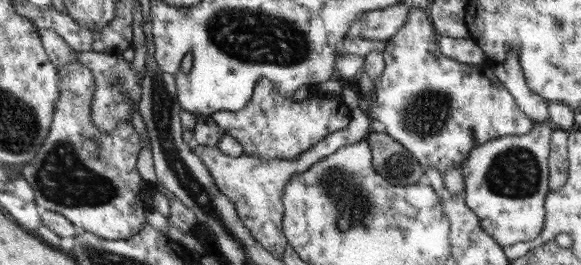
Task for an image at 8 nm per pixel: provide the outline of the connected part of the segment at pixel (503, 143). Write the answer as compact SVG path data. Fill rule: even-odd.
M549 120L538 121L526 135L504 135L476 147L459 168L464 177L465 192L462 195L467 206L479 216L483 230L490 233L500 247L536 239L544 227L544 197L549 193L549 154L553 131L554 125Z

